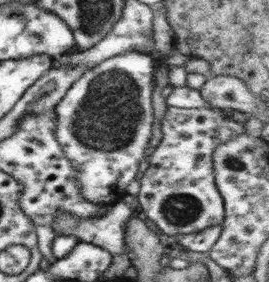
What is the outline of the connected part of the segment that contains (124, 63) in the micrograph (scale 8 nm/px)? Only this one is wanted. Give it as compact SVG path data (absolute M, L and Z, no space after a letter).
M124 53L87 70L55 106L55 136L71 160L85 200L112 205L135 181L139 163L153 135L153 93L158 61L149 54Z

